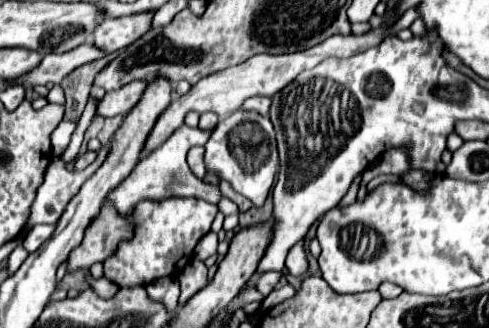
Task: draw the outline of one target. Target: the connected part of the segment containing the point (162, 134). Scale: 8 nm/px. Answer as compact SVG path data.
M375 28L371 30L369 34L363 34L363 36L341 36L341 34L335 34L331 38L327 38L325 42L309 48L309 50L303 50L303 52L295 52L295 54L283 54L283 56L271 56L271 54L257 54L255 58L249 58L247 62L239 64L239 66L231 66L231 68L225 68L221 72L215 72L203 80L199 80L185 96L179 96L177 100L173 100L169 104L169 108L159 116L151 136L147 138L145 142L145 154L153 152L157 146L161 146L163 140L167 140L175 128L179 128L183 124L183 118L187 112L195 110L199 114L203 112L215 112L219 118L227 118L227 114L235 112L241 108L243 100L245 98L251 98L251 96L273 96L277 94L281 88L285 88L289 82L293 82L293 78L307 70L307 68L313 68L317 66L321 60L329 58L329 56L337 56L337 58L349 58L353 54L359 54L371 46L377 46L383 38L385 38L385 32L387 28Z

